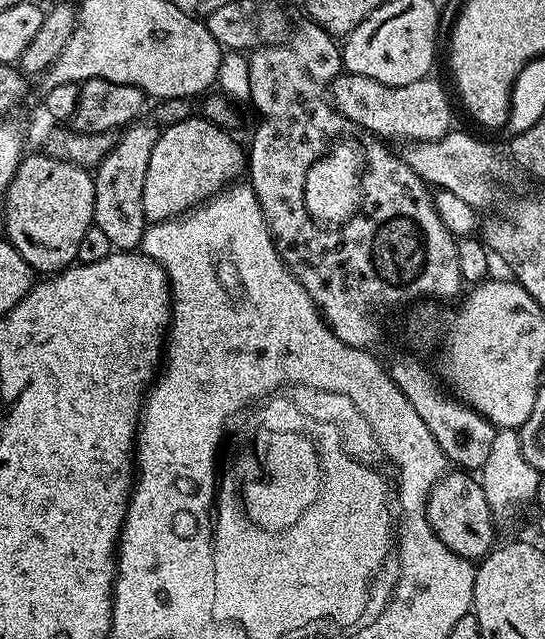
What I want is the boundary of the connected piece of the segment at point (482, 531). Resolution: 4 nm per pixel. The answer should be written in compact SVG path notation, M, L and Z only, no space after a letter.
M458 468L444 473L431 487L431 492L427 496L427 522L446 548L459 557L482 560L491 553L497 542L497 518L491 513L480 479Z

